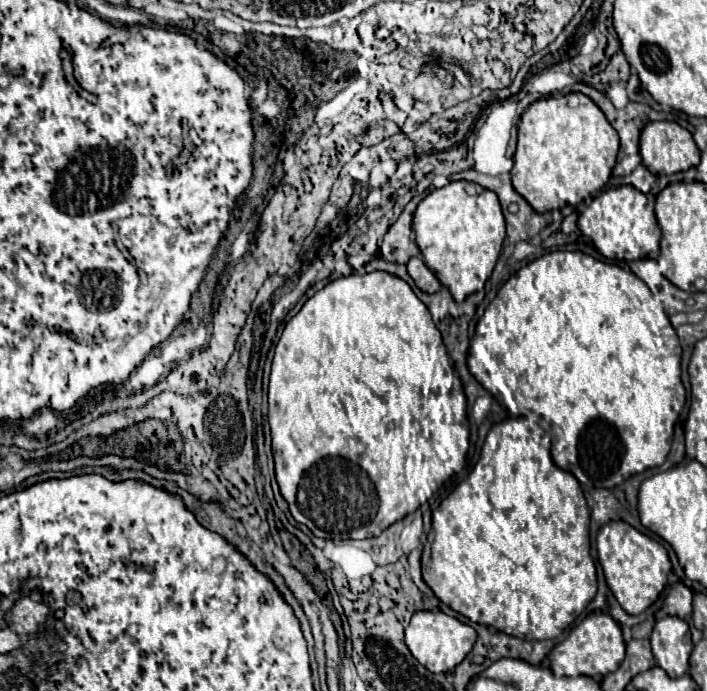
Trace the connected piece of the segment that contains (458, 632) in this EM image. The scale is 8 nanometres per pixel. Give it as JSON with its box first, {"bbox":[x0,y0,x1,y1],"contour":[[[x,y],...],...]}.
{"bbox":[405,609,477,672],"contour":[[[439,609],[429,612],[415,612],[411,622],[405,628],[405,642],[411,654],[429,670],[429,672],[453,672],[453,668],[471,652],[477,640],[477,632],[457,620],[455,616],[447,616]]]}

